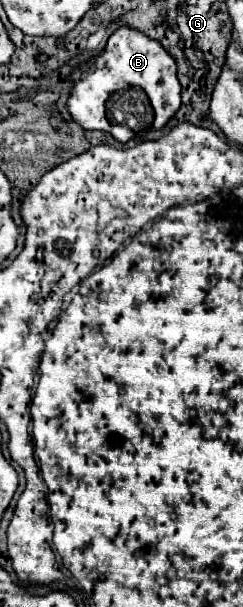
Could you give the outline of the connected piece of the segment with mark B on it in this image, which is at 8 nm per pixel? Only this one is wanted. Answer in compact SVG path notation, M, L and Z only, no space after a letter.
M127 26L111 34L105 50L99 56L95 56L95 70L83 72L83 66L81 66L81 68L75 68L69 78L73 86L69 92L67 110L73 122L85 126L85 130L109 132L119 142L129 142L141 130L149 130L149 128L161 130L181 106L181 84L177 80L175 60L167 54L167 50L159 44L159 40L153 40L147 34Z

